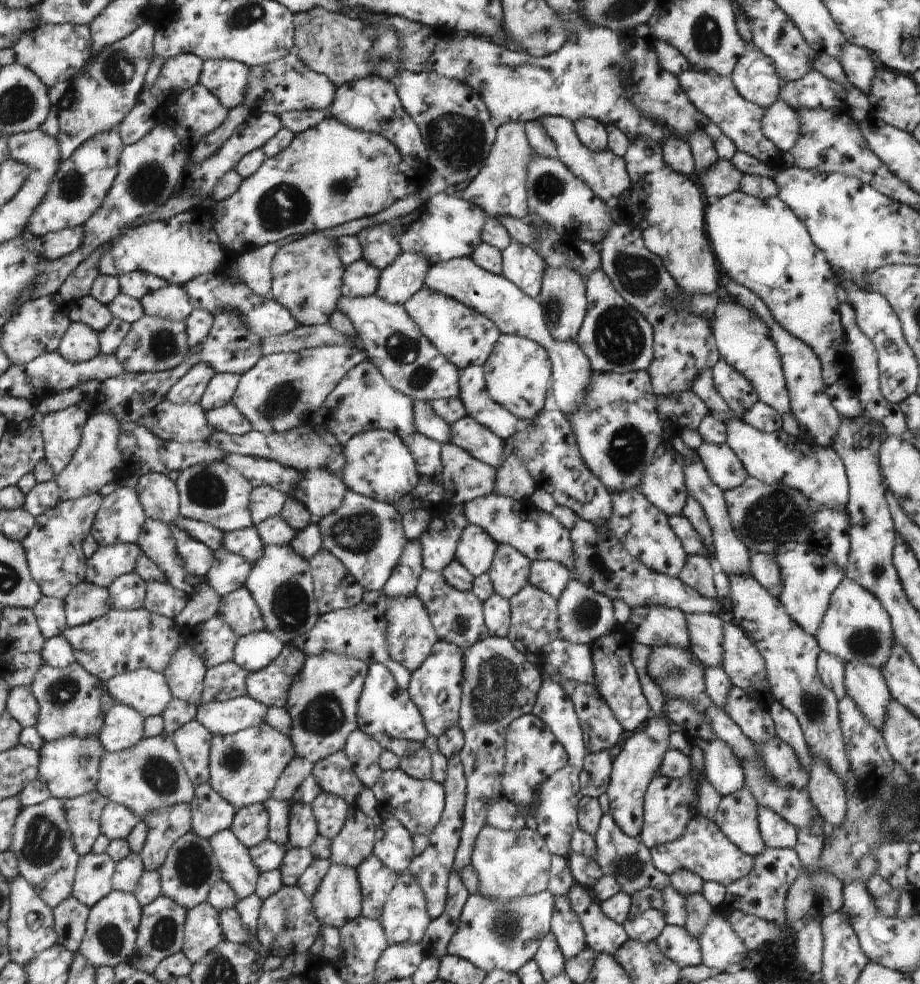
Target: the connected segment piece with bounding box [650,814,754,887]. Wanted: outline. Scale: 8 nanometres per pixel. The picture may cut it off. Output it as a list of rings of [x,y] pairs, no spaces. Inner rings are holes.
[[[702,814],[690,821],[685,833],[677,840],[650,849],[653,865],[669,875],[678,869],[688,869],[698,874],[703,881],[714,881],[725,887],[732,885],[753,870],[754,857],[740,850],[722,832],[716,822],[704,818]]]

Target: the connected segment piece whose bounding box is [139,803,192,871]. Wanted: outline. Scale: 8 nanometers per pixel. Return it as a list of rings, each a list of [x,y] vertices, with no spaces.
[[[180,803],[142,820],[146,823],[148,835],[139,855],[145,871],[156,871],[165,861],[170,847],[191,830],[191,804]]]

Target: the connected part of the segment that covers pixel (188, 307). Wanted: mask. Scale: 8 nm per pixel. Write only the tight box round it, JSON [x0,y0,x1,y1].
[140,285,193,321]

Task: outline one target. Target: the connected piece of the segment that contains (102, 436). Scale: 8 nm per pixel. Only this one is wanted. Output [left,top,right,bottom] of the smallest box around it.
[55,412,122,501]

